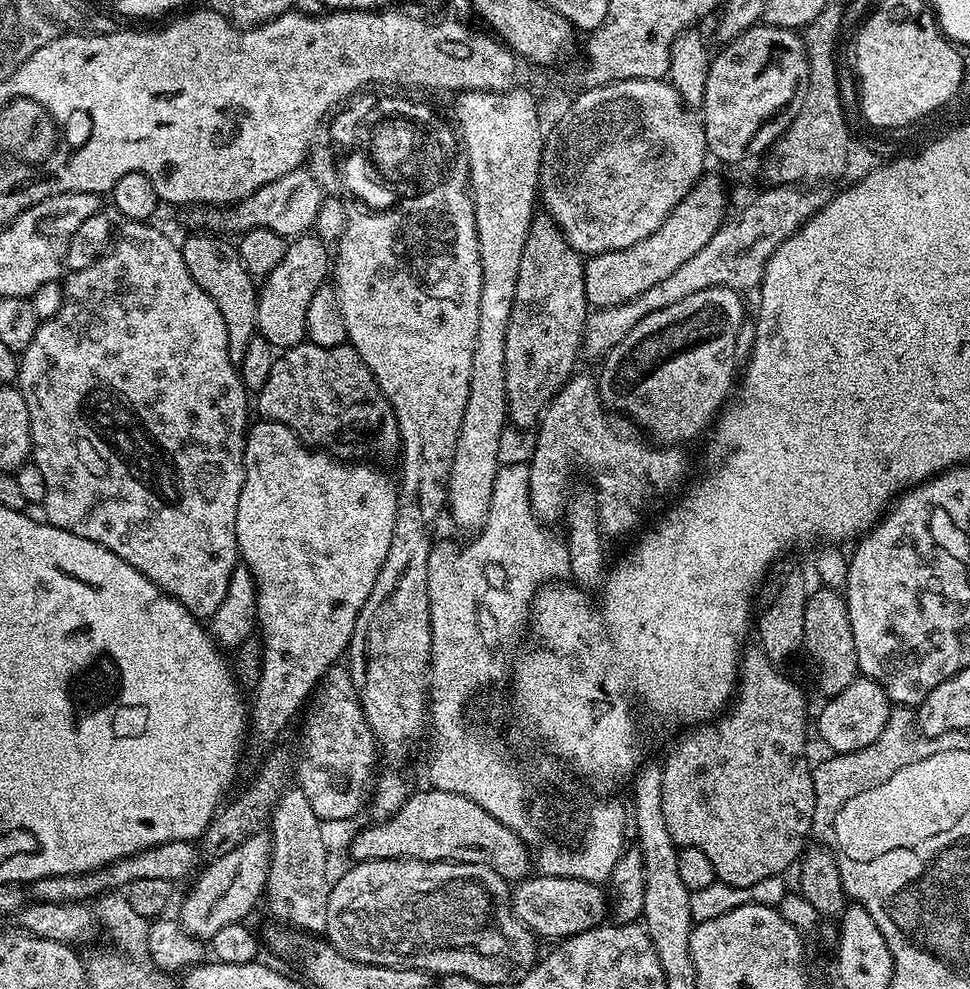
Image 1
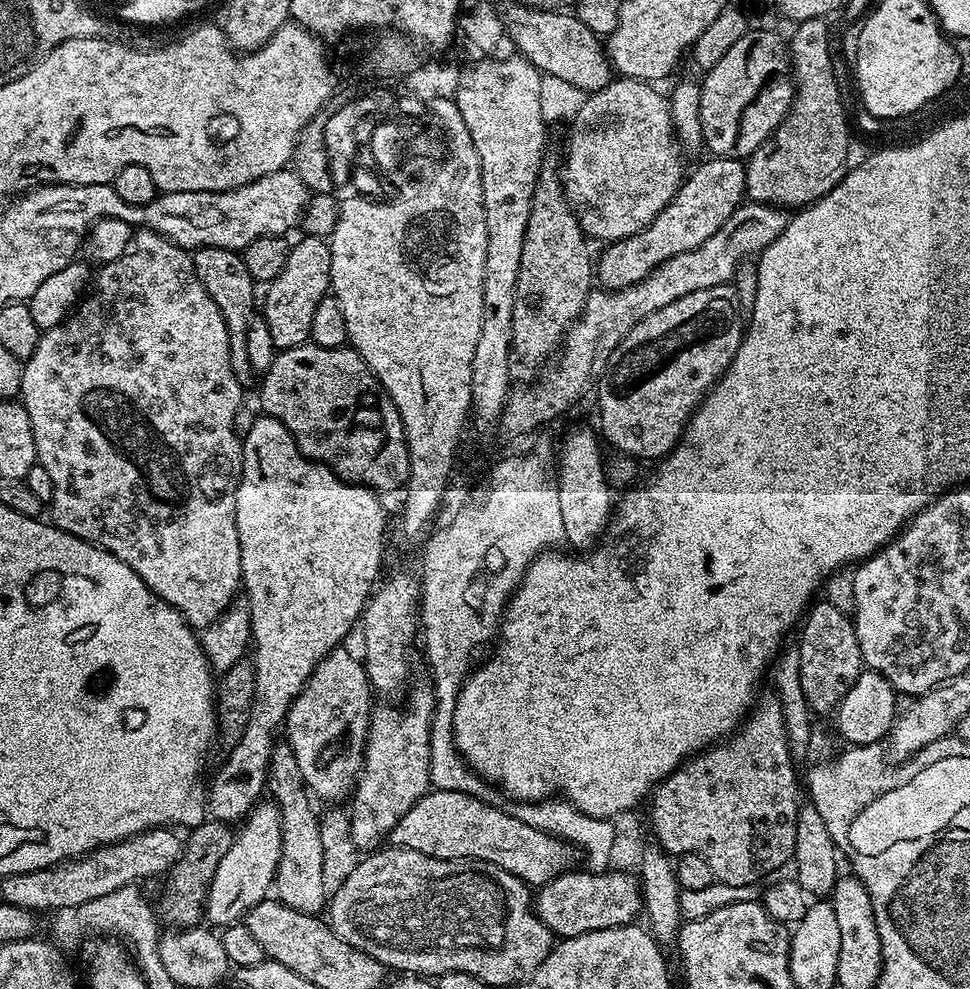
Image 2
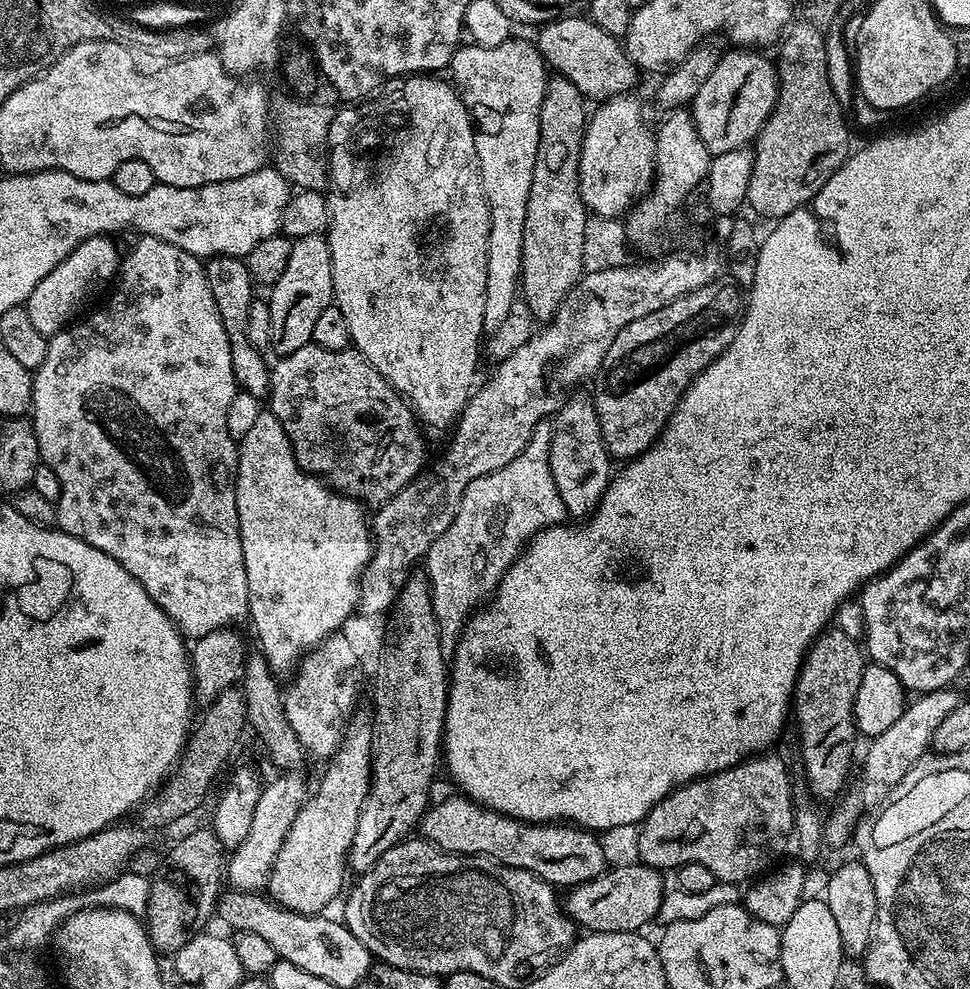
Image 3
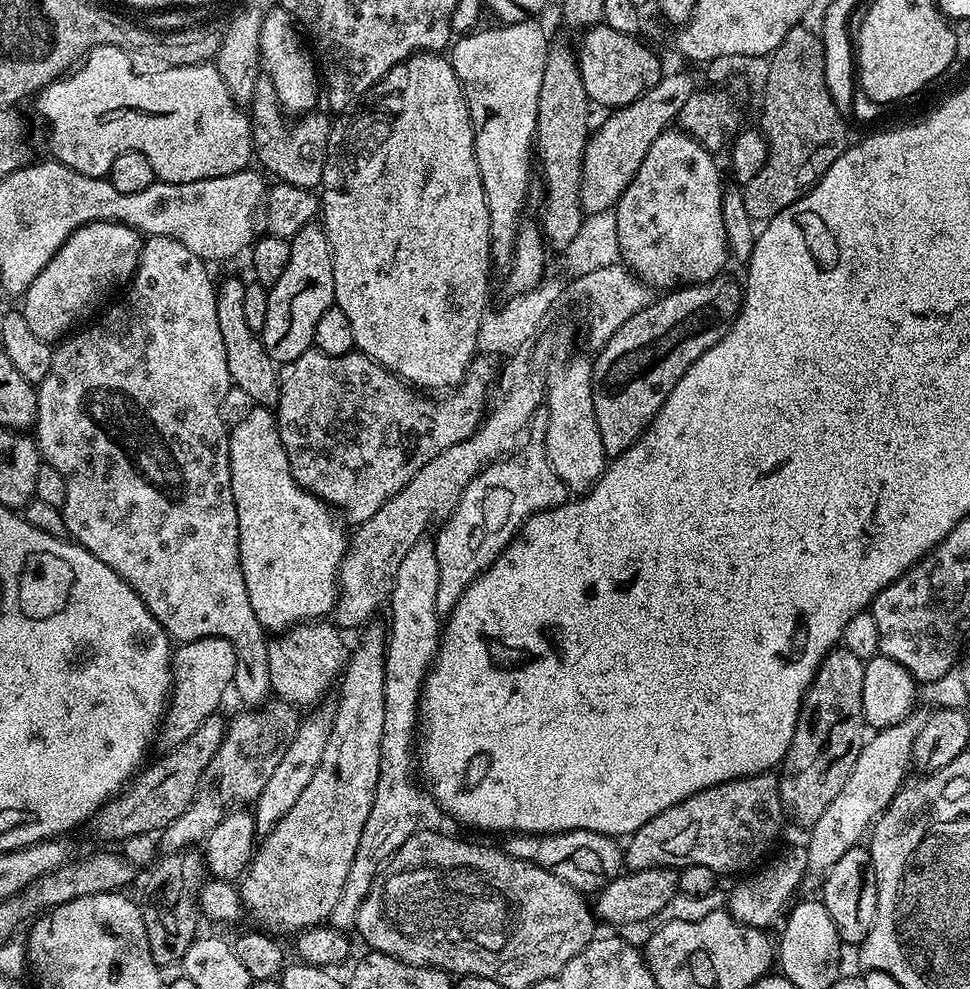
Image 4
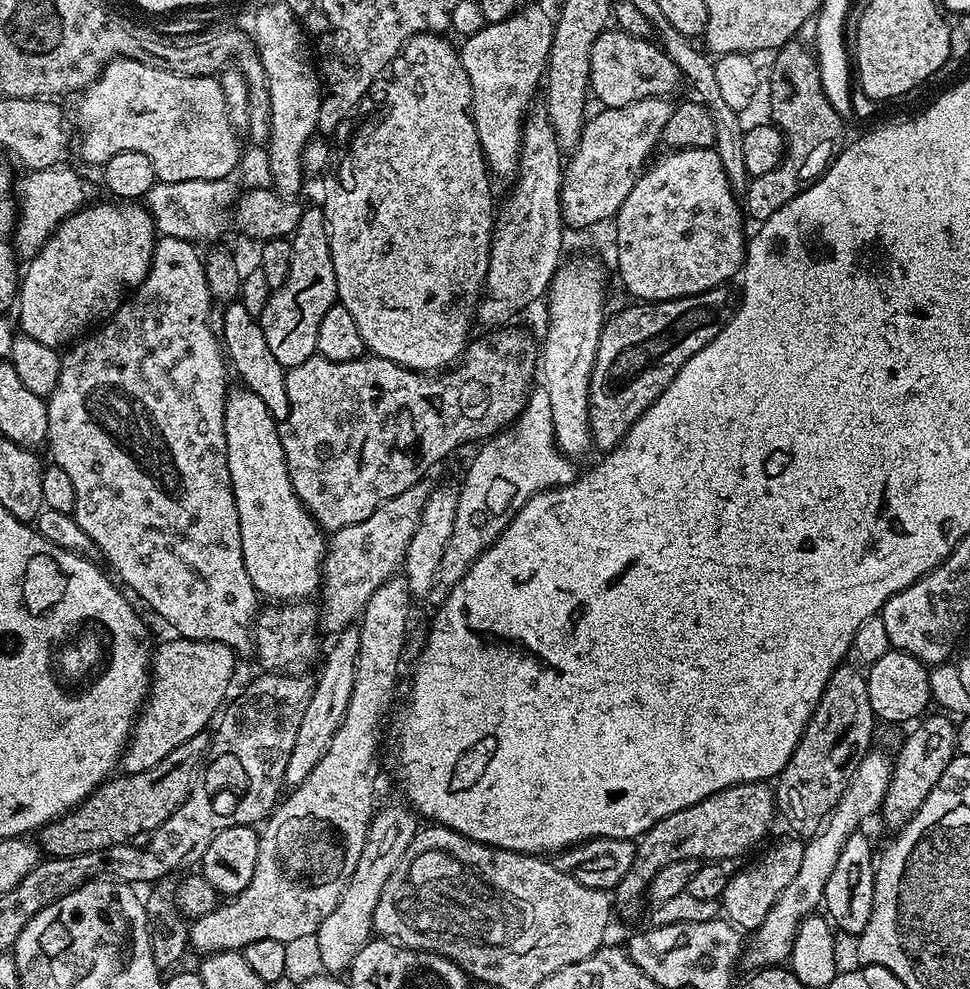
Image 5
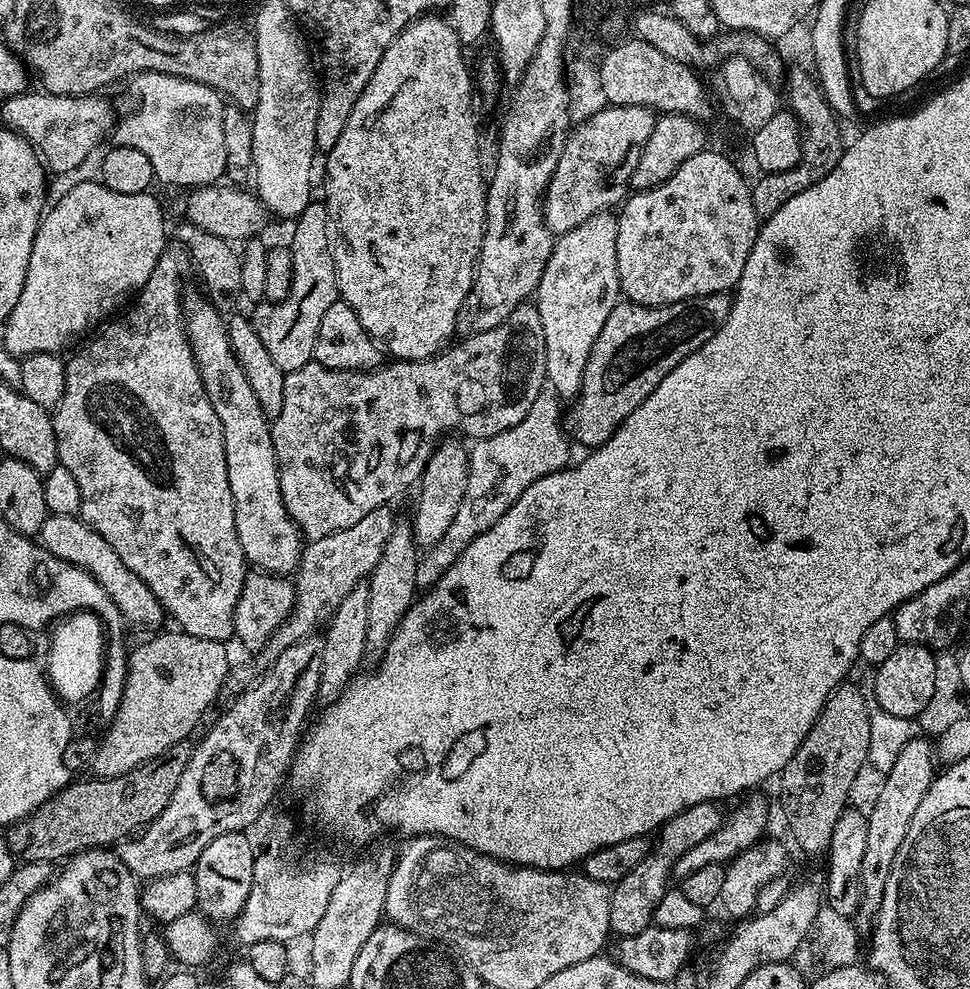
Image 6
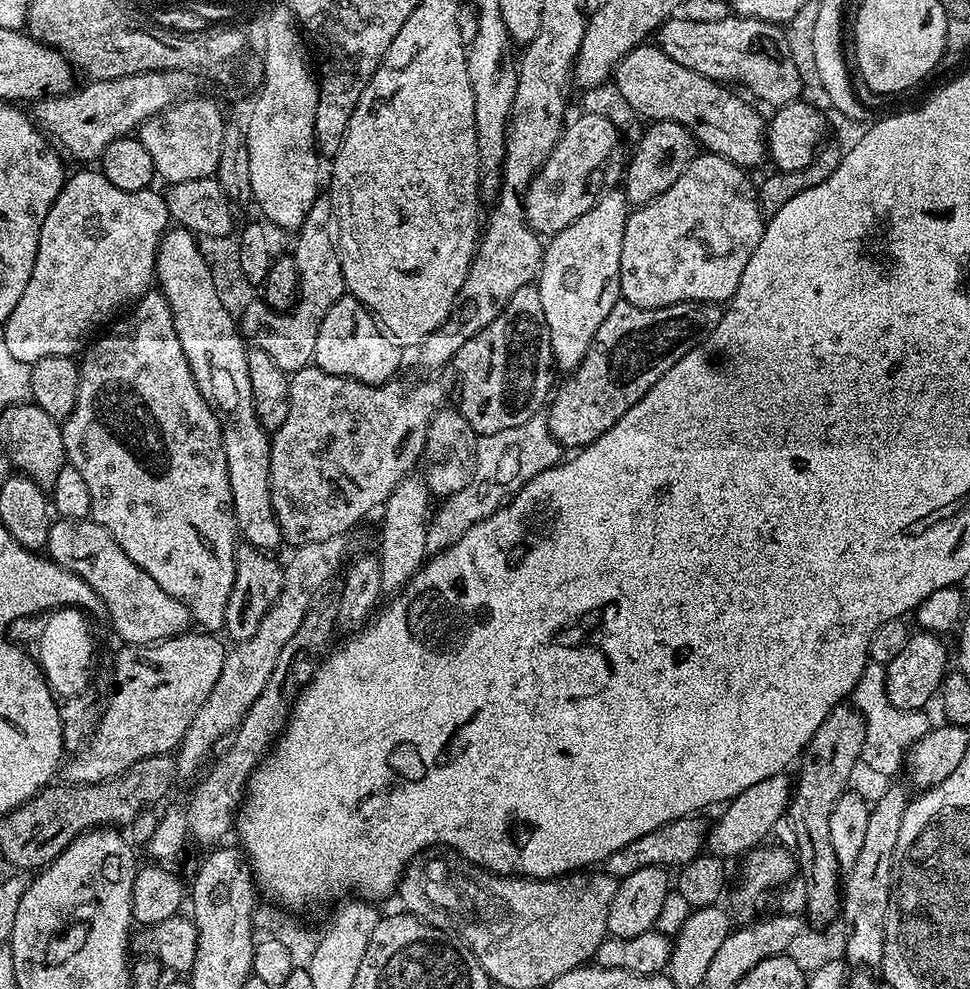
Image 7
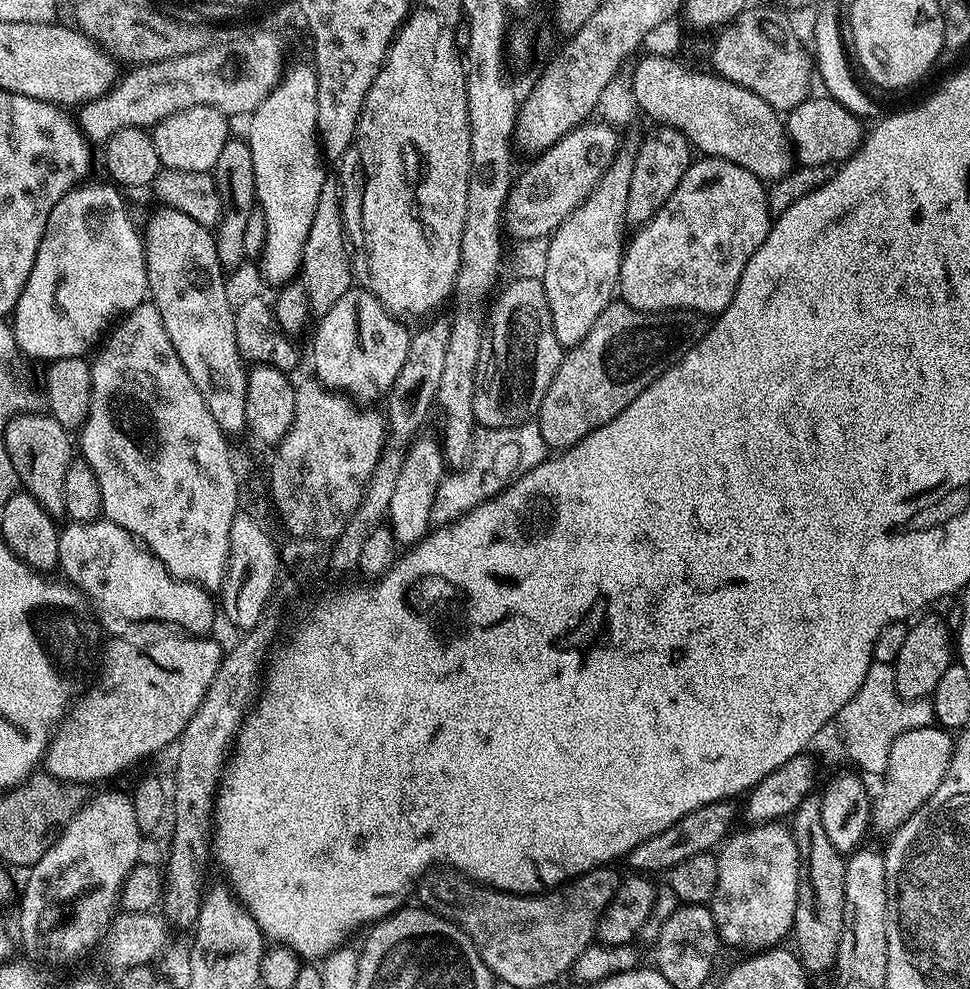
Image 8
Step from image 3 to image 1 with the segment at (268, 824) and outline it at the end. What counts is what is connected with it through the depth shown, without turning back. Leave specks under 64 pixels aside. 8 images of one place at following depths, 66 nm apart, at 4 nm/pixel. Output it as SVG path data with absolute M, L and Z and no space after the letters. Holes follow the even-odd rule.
M267 835L251 836L242 846L212 860L204 873L195 877L196 885L184 896L180 904L178 923L183 931L198 940L210 942L222 926L247 921L252 907L261 903L268 887L268 871L272 865L272 841ZM201 875L201 876L200 876ZM200 876L200 877L199 877Z

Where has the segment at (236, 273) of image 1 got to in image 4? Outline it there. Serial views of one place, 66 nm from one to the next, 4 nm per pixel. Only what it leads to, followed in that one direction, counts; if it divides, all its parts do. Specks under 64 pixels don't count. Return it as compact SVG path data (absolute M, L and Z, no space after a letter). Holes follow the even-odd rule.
M228 276L224 281L219 281L216 284L216 305L218 306L218 330L222 330L222 346L226 346L226 366L230 370L230 378L232 379L232 388L235 391L240 391L242 395L249 396L252 399L251 403L253 405L259 406L261 408L267 408L269 410L275 410L280 402L280 373L278 371L278 365L270 358L270 354L266 354L266 350L264 349L264 341L261 339L257 333L252 332L250 327L245 319L245 309L242 306L242 302L245 301L246 290L245 290L245 281L240 281L236 276Z

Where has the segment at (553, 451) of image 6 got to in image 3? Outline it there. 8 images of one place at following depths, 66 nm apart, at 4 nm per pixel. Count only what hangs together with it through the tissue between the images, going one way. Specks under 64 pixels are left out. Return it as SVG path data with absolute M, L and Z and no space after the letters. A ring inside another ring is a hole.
M528 459L515 460L502 466L502 470L474 478L462 498L454 522L450 522L446 531L428 548L426 575L428 585L432 587L432 609L440 631L440 646L446 654L455 652L456 641L460 639L460 631L468 623L469 616L496 591L500 579L523 553L528 541L544 528L565 519L564 503L558 494L558 486L554 486L554 474L550 474L547 459Z

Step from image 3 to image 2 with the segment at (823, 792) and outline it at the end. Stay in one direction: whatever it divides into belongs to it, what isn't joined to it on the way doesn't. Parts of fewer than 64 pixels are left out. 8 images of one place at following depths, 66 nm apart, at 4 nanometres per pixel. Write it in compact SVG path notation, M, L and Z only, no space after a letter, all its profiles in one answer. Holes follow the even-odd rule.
M816 602L807 609L803 624L798 641L802 694L813 713L835 713L842 698L846 698L846 690L854 686L864 668L853 617L826 602Z

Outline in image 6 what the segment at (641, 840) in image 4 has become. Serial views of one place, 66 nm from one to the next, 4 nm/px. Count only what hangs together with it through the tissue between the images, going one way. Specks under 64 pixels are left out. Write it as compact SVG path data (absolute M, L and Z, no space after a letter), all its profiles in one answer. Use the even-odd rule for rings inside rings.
M712 802L690 806L660 825L655 837L656 844L654 840L646 858L642 858L642 862L638 862L638 866L634 866L634 870L630 870L626 878L611 885L610 926L617 937L642 934L642 930L653 927L656 914L660 910L662 894L670 890L670 873L674 862L678 862L678 858L682 858L682 854L686 854L690 846L698 846L698 842L709 840L720 828L722 814L720 816L716 808L719 807Z

